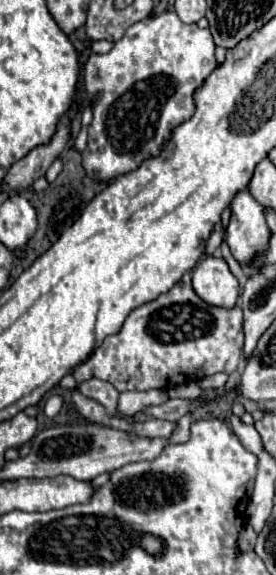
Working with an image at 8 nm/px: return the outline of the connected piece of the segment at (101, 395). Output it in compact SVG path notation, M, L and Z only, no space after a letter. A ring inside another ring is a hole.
M93 377L93 379L83 381L79 385L79 391L81 391L81 395L85 395L89 399L95 399L97 403L101 403L105 407L105 411L107 411L109 417L119 417L119 413L117 413L119 391L111 383Z

